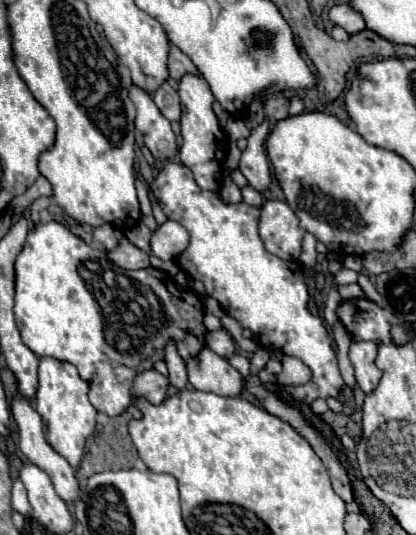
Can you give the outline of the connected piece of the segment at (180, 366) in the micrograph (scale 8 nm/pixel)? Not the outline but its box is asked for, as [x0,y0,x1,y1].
[166,343,188,389]

